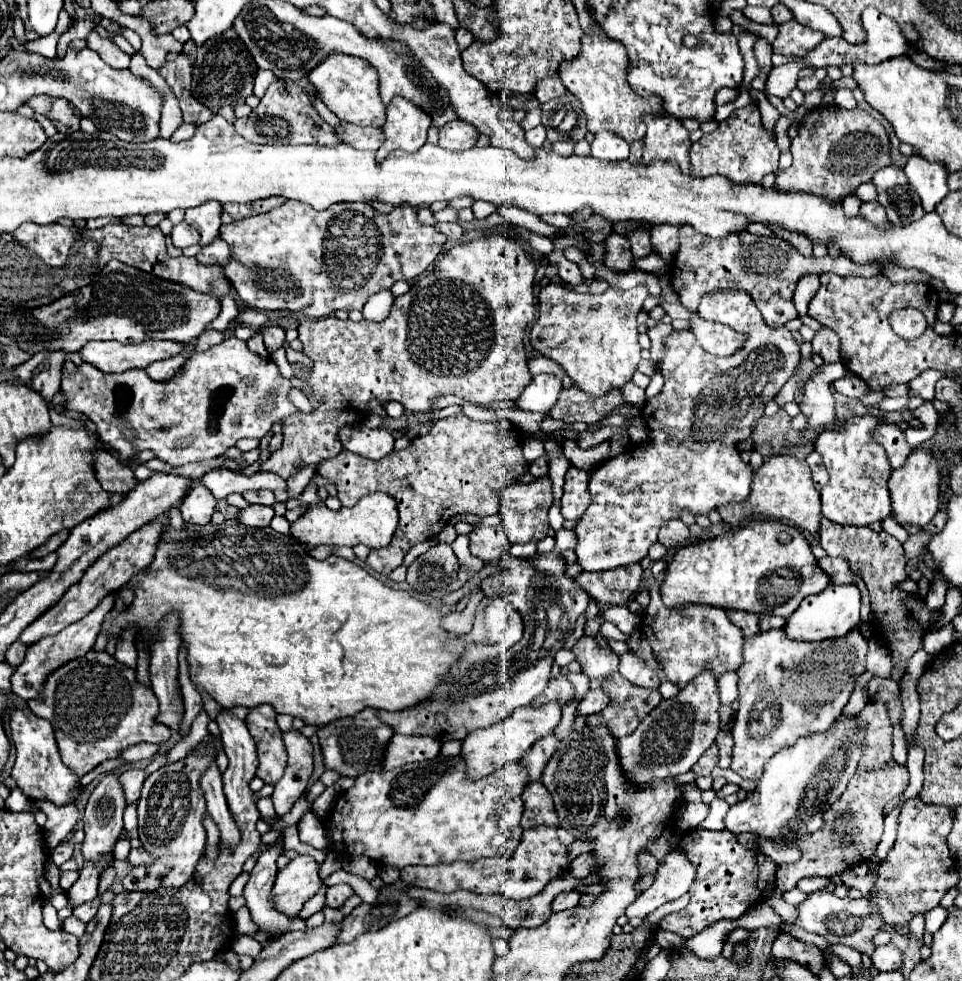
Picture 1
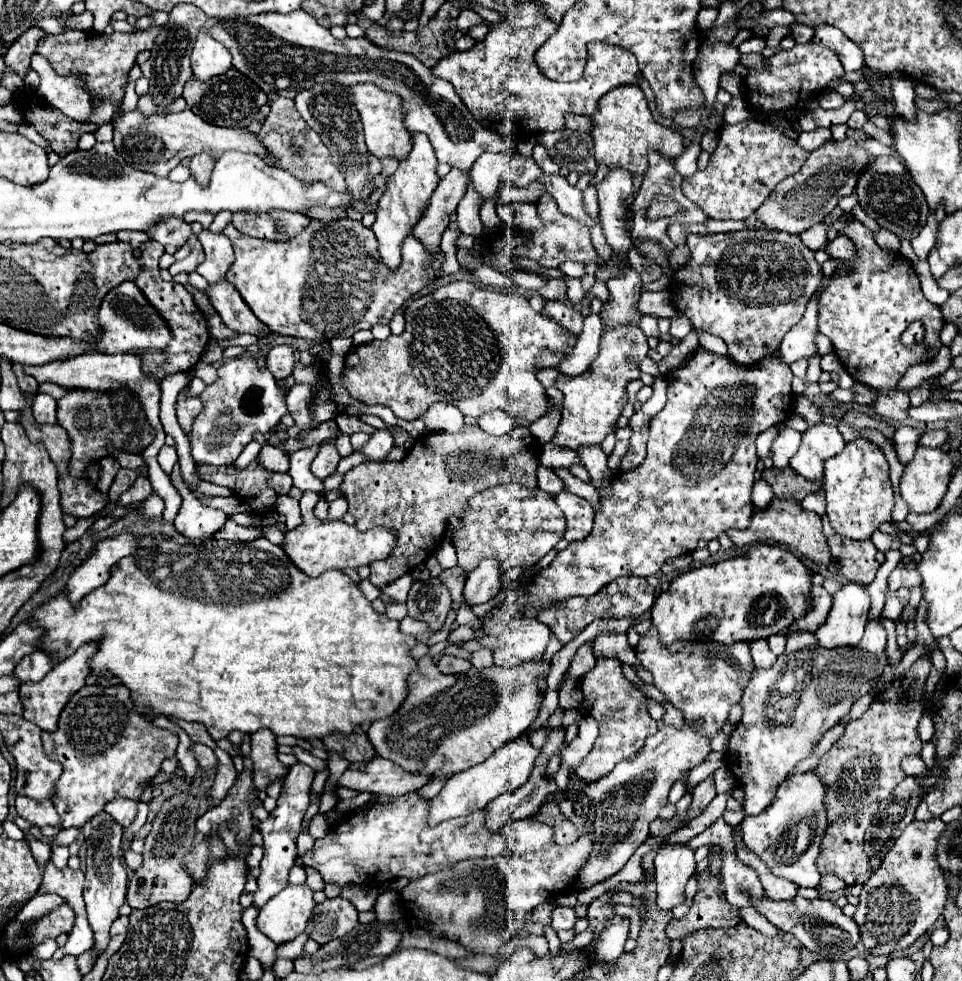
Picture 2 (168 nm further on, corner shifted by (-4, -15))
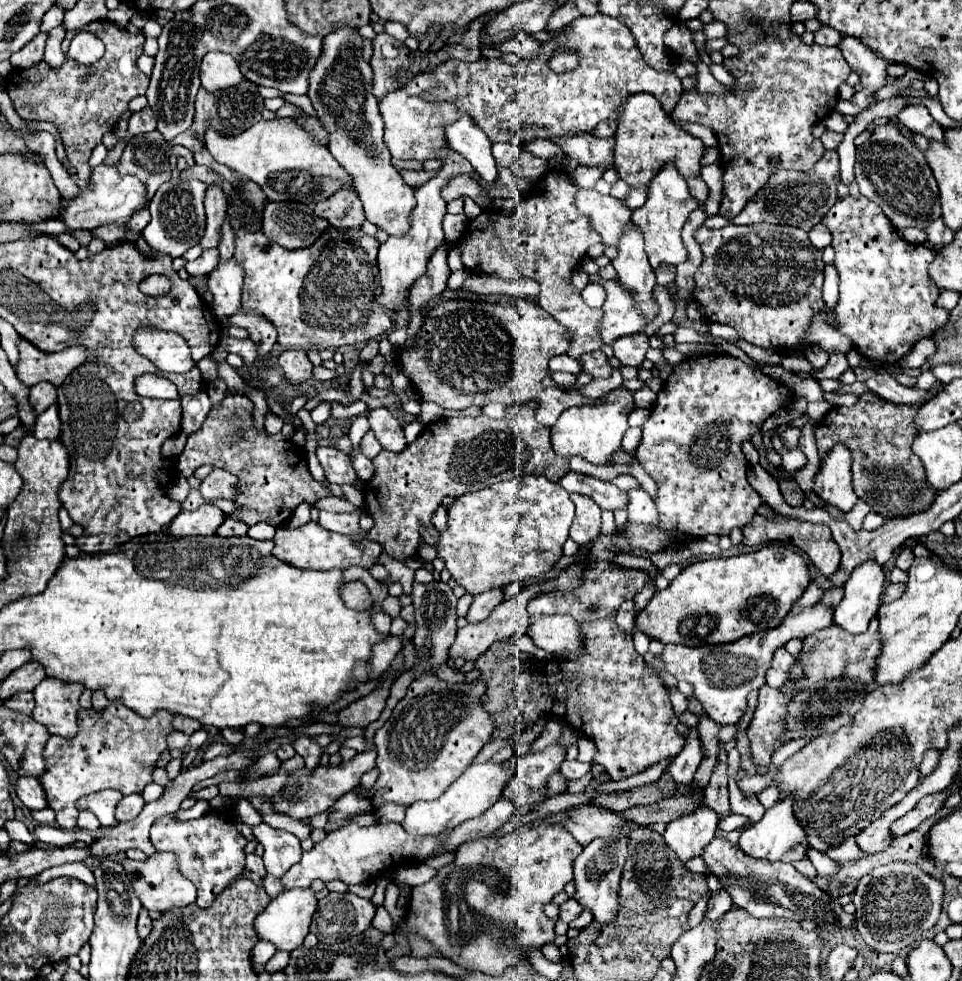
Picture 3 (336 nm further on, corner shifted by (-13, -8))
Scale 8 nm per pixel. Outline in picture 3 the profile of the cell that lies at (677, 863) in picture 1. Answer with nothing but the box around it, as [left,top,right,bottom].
[663,807,717,863]

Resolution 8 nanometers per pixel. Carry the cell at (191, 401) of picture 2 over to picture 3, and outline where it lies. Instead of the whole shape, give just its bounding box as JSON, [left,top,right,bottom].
[177,394,331,527]

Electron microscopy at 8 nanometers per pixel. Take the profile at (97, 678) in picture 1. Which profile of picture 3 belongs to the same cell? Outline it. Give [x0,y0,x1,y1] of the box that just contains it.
[39,701,173,829]

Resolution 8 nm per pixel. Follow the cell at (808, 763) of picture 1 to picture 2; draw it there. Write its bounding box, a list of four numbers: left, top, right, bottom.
[740,772,828,888]

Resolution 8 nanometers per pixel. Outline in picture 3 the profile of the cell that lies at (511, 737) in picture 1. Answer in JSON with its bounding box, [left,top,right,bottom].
[401,763,513,835]

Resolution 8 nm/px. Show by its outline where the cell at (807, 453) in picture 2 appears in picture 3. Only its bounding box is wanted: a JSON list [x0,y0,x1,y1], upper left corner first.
[815,445,857,513]

